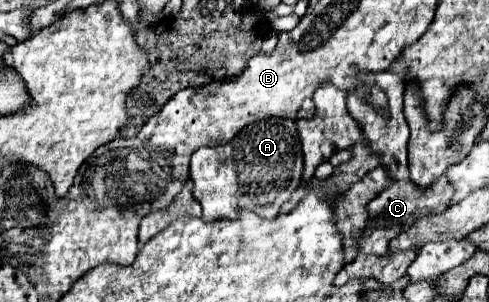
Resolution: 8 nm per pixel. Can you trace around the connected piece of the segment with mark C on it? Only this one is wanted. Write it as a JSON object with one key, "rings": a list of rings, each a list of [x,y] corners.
{"rings":[[[442,176],[434,186],[430,186],[430,190],[418,190],[412,182],[392,182],[384,192],[380,192],[366,206],[368,222],[358,236],[360,252],[362,254],[374,254],[374,256],[386,254],[390,240],[396,238],[402,230],[408,230],[418,218],[428,216],[430,212],[442,212],[444,206],[448,206],[448,198],[452,192],[454,190],[450,190],[446,176]]]}

